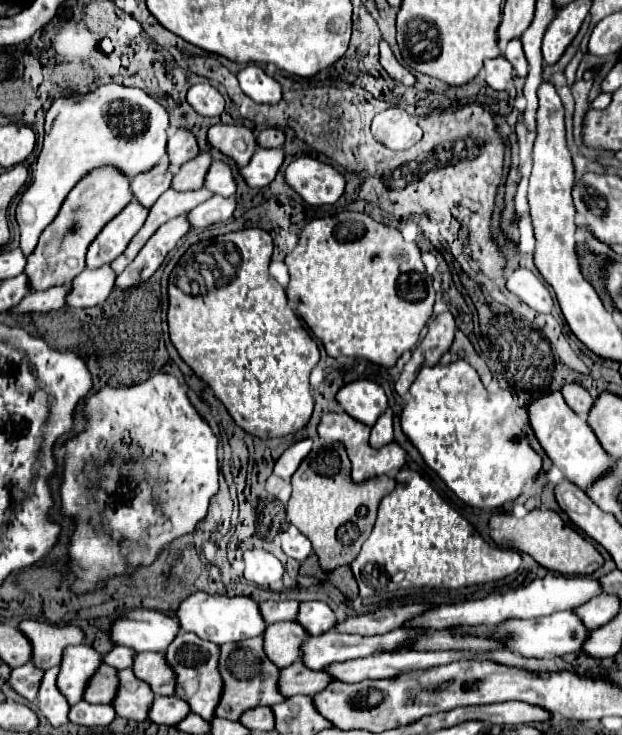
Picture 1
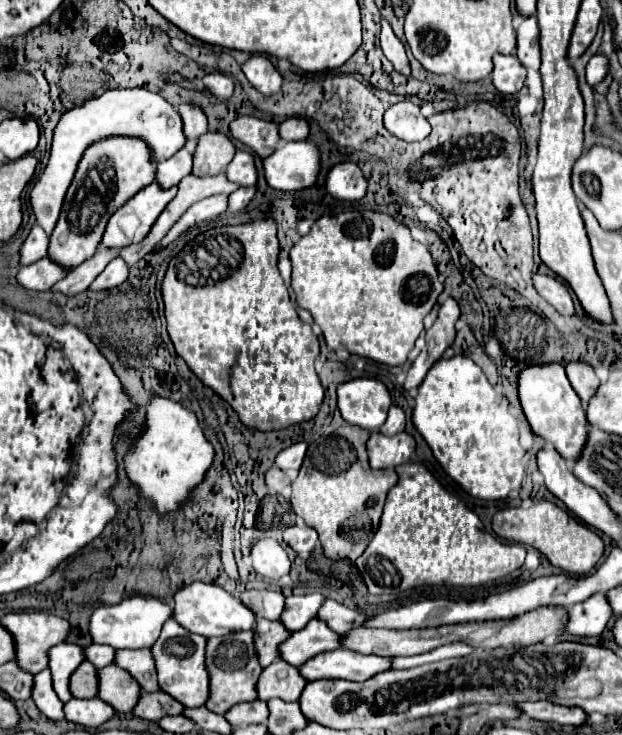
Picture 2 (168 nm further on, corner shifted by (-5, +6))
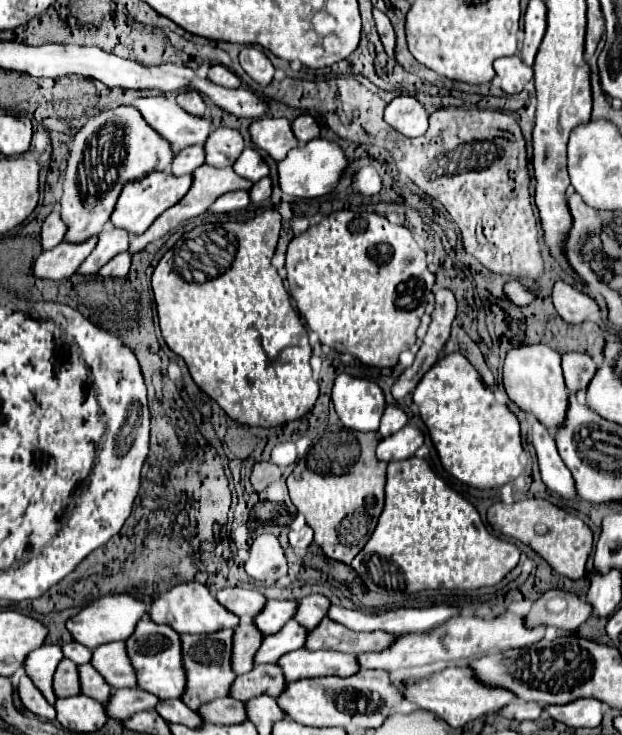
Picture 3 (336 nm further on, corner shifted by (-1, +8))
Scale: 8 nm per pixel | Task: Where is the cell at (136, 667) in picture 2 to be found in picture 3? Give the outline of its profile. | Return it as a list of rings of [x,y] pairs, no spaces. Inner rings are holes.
[[[107,642],[91,650],[91,666],[105,678],[113,688],[135,688],[135,674],[125,658],[123,642]]]

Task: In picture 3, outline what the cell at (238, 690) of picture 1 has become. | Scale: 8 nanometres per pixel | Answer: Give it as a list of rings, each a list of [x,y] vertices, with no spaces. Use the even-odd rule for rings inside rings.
[[[219,630],[215,634],[181,634],[181,654],[187,678],[181,700],[191,710],[197,710],[197,706],[201,706],[203,702],[229,696],[229,686],[235,680],[235,674],[231,670],[231,646],[233,646],[231,636],[233,630]]]

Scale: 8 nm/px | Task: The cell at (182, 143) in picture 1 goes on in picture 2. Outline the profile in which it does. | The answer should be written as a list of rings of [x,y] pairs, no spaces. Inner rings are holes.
[[[181,104],[179,108],[181,120],[183,120],[183,134],[189,142],[197,142],[199,136],[207,132],[207,118],[199,106]]]

